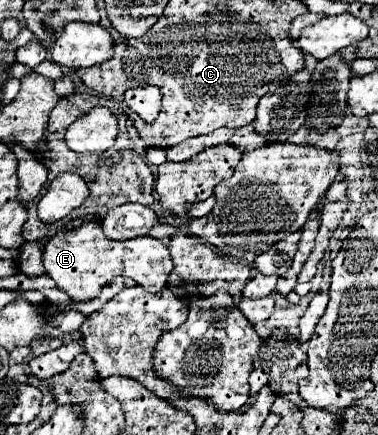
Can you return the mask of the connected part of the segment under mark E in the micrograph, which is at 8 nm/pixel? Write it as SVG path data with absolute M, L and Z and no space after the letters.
M83 223L81 227L65 235L56 235L48 241L43 249L45 273L57 283L59 291L69 295L73 303L85 303L95 299L101 293L103 285L111 283L119 275L133 279L149 293L159 293L167 285L167 277L173 269L171 255L159 239L151 235L125 241L107 239L99 223Z

